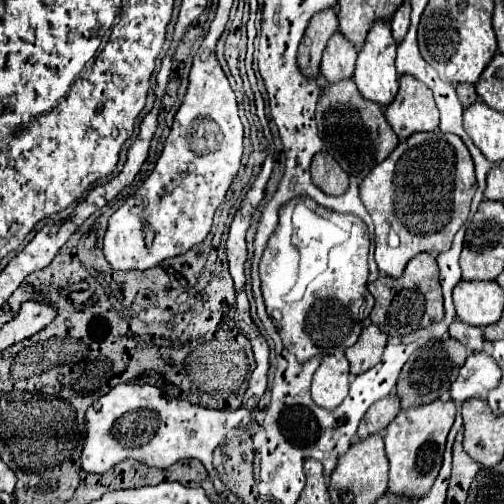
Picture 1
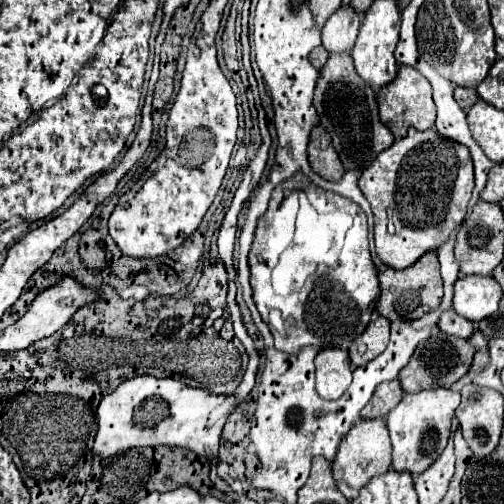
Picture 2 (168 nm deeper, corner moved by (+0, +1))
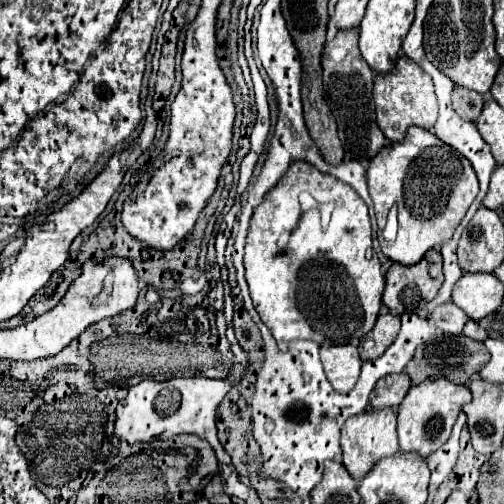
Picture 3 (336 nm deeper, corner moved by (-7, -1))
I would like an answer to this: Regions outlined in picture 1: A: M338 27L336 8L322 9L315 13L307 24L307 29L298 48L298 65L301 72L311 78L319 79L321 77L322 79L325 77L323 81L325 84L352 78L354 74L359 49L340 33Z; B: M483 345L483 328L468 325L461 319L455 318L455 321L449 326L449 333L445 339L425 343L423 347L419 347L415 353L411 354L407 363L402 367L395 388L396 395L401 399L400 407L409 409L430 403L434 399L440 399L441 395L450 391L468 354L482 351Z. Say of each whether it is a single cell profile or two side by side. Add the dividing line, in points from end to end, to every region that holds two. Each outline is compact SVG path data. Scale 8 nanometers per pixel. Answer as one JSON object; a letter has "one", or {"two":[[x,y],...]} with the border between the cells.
{"A":{"two":[[338,30],[328,39],[322,51],[319,63],[320,76]]},"B":{"two":[[448,336],[456,338],[468,353]]}}

